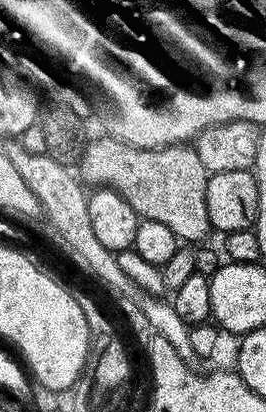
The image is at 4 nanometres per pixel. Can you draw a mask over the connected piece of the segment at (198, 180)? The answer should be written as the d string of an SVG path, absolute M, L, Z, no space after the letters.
M113 136L105 137L96 139L90 147L87 145L80 154L80 174L91 187L120 192L120 196L132 204L139 219L164 224L175 236L194 236L197 230L211 229L206 203L210 175L193 145L179 144L153 150L136 148Z

